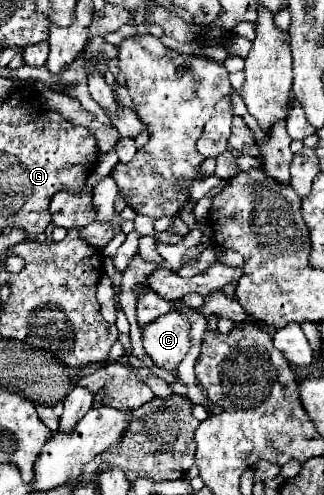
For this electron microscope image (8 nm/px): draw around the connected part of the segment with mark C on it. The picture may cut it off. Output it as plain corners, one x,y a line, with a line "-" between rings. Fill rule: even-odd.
175,311
143,327
145,351
151,355
151,359
159,369
165,369
175,375
171,387
173,393
179,395
187,395
187,385
179,379
179,365
191,349
189,329
191,323
181,315
175,315

